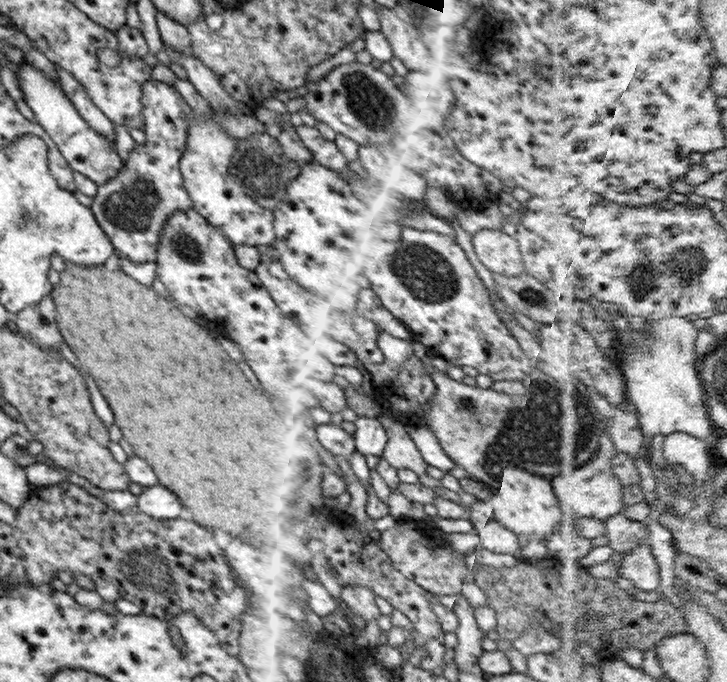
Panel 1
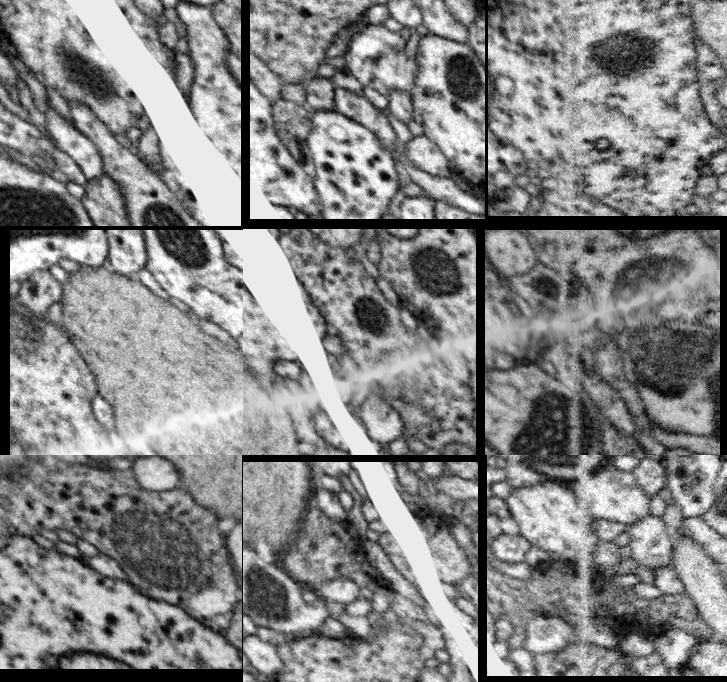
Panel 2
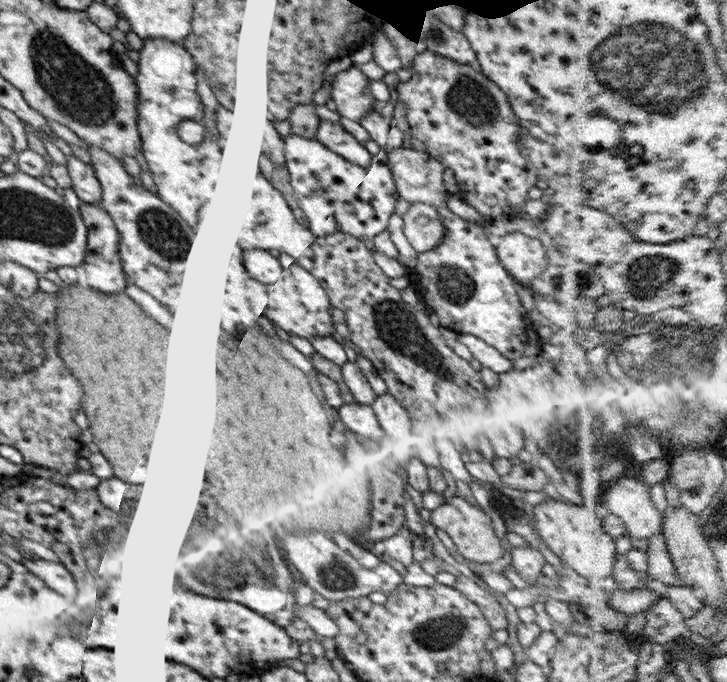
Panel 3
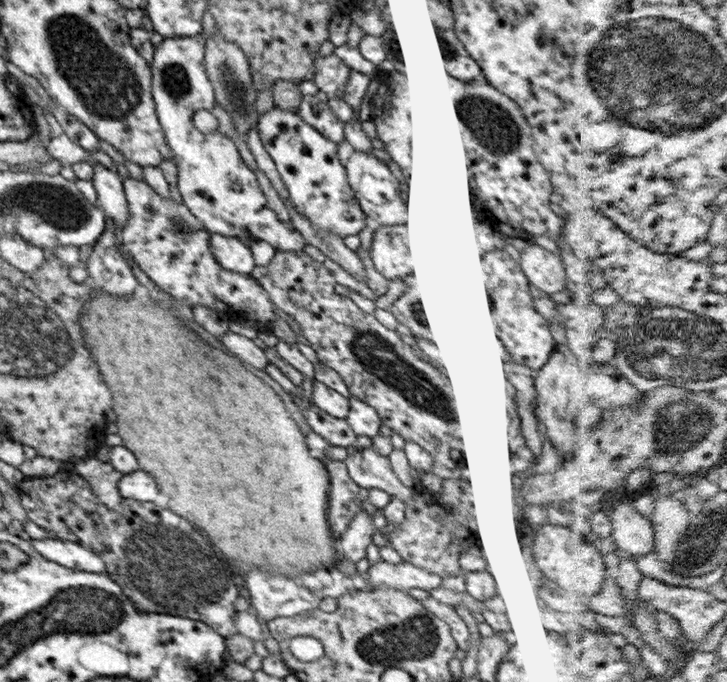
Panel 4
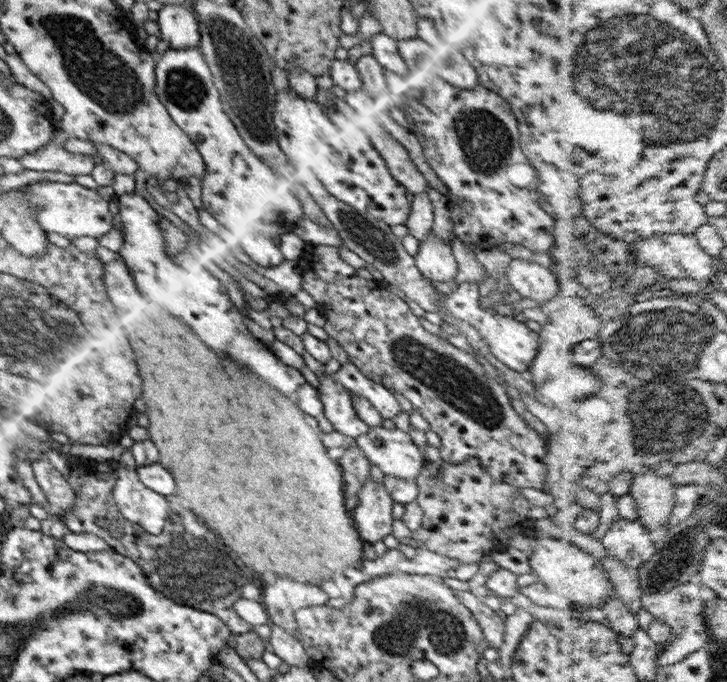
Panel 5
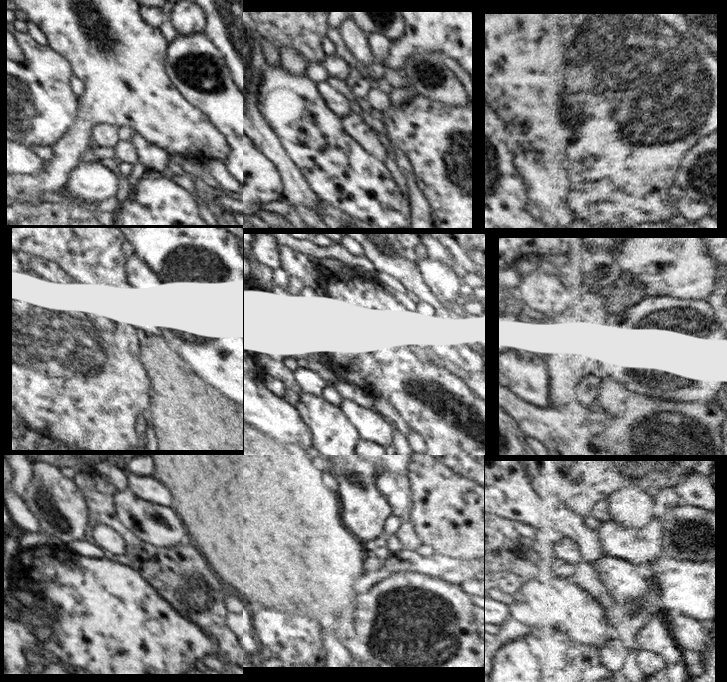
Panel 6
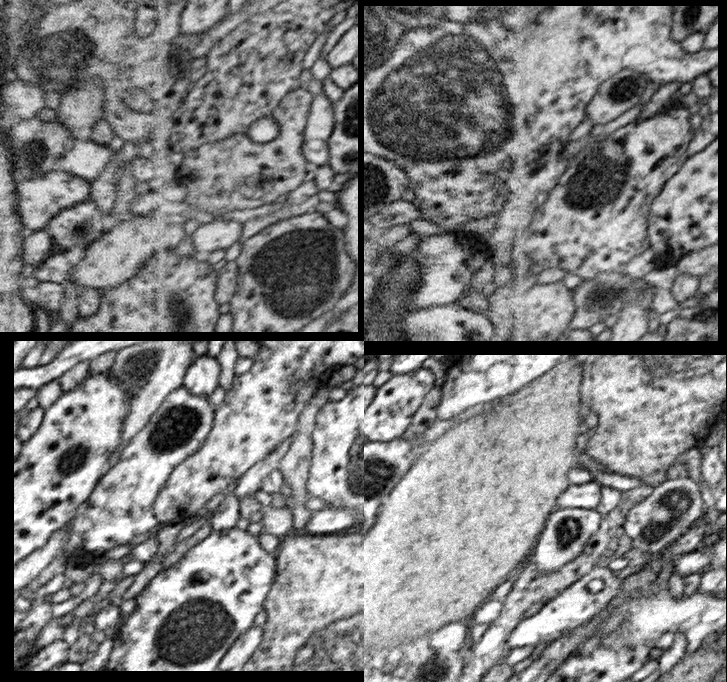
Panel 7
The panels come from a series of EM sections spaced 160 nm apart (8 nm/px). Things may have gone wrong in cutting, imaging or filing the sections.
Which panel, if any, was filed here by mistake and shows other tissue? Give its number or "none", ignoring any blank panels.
none

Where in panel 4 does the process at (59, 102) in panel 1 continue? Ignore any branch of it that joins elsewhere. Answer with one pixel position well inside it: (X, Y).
(110, 187)

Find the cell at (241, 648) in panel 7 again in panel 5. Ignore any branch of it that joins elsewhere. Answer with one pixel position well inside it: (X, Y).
(121, 290)

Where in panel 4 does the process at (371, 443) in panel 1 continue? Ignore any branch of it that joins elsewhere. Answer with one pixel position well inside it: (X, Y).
(364, 420)

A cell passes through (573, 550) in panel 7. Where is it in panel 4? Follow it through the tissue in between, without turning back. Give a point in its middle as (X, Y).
(102, 477)

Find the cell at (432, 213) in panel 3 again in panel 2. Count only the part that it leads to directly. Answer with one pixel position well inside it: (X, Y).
(419, 212)

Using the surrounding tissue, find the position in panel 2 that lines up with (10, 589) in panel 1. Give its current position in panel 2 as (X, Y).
(10, 560)

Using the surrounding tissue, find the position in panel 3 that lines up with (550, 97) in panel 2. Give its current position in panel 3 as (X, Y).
(559, 107)

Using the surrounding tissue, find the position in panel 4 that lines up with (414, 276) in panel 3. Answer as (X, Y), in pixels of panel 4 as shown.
(374, 291)

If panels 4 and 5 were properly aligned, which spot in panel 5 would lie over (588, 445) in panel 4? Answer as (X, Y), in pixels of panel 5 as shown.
(572, 444)

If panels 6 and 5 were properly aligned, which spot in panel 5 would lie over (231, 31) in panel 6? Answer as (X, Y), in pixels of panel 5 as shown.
(217, 53)

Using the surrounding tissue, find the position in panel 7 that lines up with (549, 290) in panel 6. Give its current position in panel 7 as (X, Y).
(546, 295)

